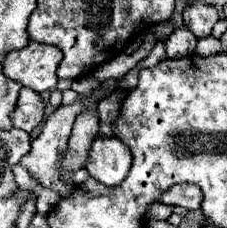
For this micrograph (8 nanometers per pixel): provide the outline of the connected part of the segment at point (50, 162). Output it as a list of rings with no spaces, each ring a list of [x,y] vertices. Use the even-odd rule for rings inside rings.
[[[106,79],[102,81],[98,87],[94,87],[90,93],[86,95],[80,95],[78,101],[70,103],[70,105],[60,105],[56,107],[56,111],[46,119],[44,127],[42,127],[42,133],[32,141],[32,149],[26,157],[22,157],[22,165],[34,175],[36,181],[40,181],[44,187],[52,189],[53,191],[62,194],[64,197],[68,197],[72,194],[72,190],[56,175],[56,169],[58,169],[58,163],[62,159],[62,155],[66,153],[66,143],[68,143],[68,137],[70,137],[70,131],[72,131],[72,125],[74,125],[74,119],[78,117],[78,113],[90,109],[94,103],[98,103],[100,99],[108,97],[110,93],[114,93],[118,87],[118,79]]]

